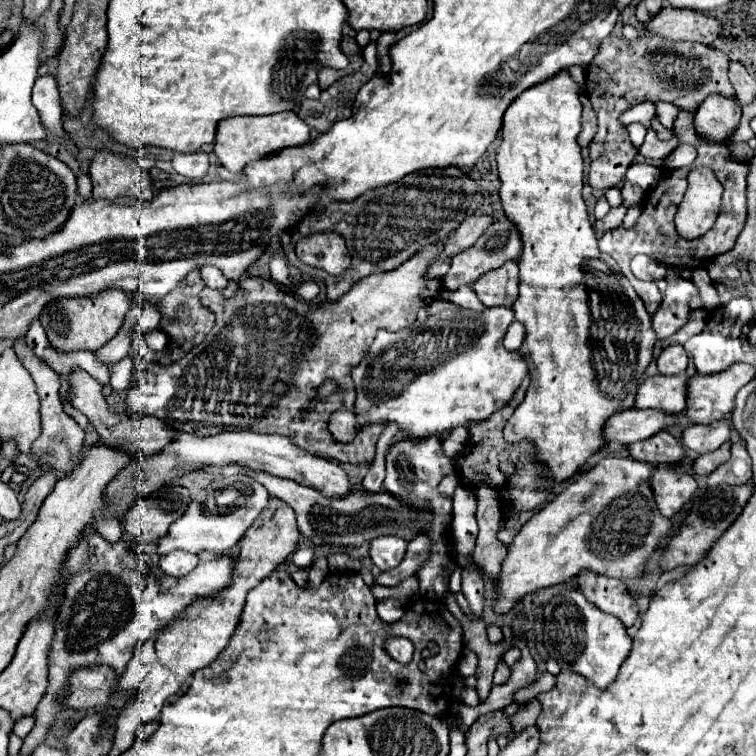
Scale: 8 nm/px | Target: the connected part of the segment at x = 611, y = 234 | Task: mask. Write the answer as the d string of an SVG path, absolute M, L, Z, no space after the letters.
M697 144L697 164L709 166L713 168L715 176L719 178L719 182L723 184L723 202L721 202L721 212L717 216L715 226L705 232L703 236L695 238L695 240L685 240L677 234L673 218L677 214L677 208L683 200L683 194L687 190L687 170L673 170L671 174L665 174L659 184L649 192L649 198L645 200L645 208L643 214L639 216L639 220L635 222L633 228L613 228L609 232L605 232L599 238L599 248L613 256L613 260L619 264L621 272L629 278L635 280L635 276L631 274L629 262L633 256L637 254L647 254L657 262L663 262L665 266L675 266L679 270L683 268L697 268L701 266L705 260L709 260L711 256L717 254L725 254L735 246L737 236L743 230L745 218L747 218L747 206L745 206L745 192L747 192L747 174L749 174L749 166L745 162L733 162L729 160L729 150L725 144Z

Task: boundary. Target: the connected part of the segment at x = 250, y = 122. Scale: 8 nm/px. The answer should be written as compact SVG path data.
M281 112L271 116L237 116L223 120L215 134L215 156L219 164L231 172L243 172L253 160L275 154L283 148L293 148L309 142L309 128L297 120L295 112Z

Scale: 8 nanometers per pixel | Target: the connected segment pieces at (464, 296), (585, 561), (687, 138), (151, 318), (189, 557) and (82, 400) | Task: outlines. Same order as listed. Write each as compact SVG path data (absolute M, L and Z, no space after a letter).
M445 286L439 294L439 300L443 302L453 302L457 306L463 306L463 308L471 308L471 310L485 310L485 306L479 302L475 290L471 286L459 286L455 292L449 292Z
M603 458L595 468L581 474L575 482L571 482L561 494L555 496L543 510L539 510L513 538L507 546L507 556L501 564L501 574L495 578L495 604L493 610L497 614L507 614L515 602L523 600L527 594L567 582L583 570L613 576L619 580L641 580L641 568L649 560L649 556L657 550L661 538L665 538L671 530L669 518L657 512L653 492L649 488L649 476L657 466L637 462L631 458Z
M679 112L675 124L673 124L677 138L681 142L697 142L697 134L693 128L693 114L691 112Z
M147 306L147 308L143 308L141 310L141 317L138 320L138 331L145 333L155 330L157 328L157 320L161 320L161 314L155 310L155 308L151 308L151 306Z
M171 552L167 556L161 556L161 570L169 576L185 576L185 572L191 572L197 566L199 558L189 552Z
M75 368L71 374L69 374L69 382L71 382L71 406L81 410L89 422L95 426L95 430L99 432L101 440L105 440L107 444L113 444L125 452L143 452L145 456L151 456L151 454L157 454L157 452L163 452L165 444L171 444L171 426L165 426L161 420L139 420L139 418L131 418L127 414L111 414L107 410L107 404L105 404L105 398L101 394L101 384L91 378L85 370L81 368Z

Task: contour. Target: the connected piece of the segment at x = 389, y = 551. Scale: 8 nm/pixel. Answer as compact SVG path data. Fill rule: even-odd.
M379 536L371 542L369 556L379 570L391 570L399 566L407 550L407 542L399 536Z

